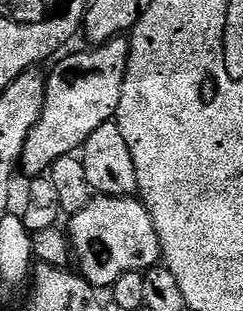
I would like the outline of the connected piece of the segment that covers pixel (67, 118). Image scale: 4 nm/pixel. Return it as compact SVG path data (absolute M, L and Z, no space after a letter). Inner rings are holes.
M128 38L109 39L106 43L93 45L88 49L90 51L77 51L74 55L67 56L66 59L58 58L52 64L52 66L54 65L53 72L51 70L48 72L45 81L43 113L35 127L29 131L29 136L21 153L19 167L20 170L25 170L26 178L44 176L53 163L59 161L59 157L80 152L87 141L87 137L91 137L91 133L95 133L95 129L99 129L99 125L110 122L117 114L119 97L123 93L123 81L129 60Z

